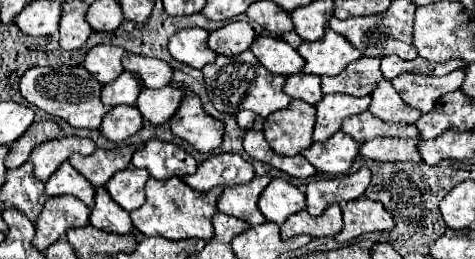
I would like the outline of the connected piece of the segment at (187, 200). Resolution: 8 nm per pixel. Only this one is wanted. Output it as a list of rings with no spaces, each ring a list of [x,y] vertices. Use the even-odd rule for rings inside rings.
[[[150,178],[146,182],[146,202],[138,210],[130,212],[132,224],[144,236],[162,236],[168,240],[202,238],[204,242],[208,242],[214,234],[210,220],[216,214],[216,200],[220,194],[222,194],[220,186],[208,192],[198,192],[198,190],[192,190],[180,178],[168,178],[168,180]]]

